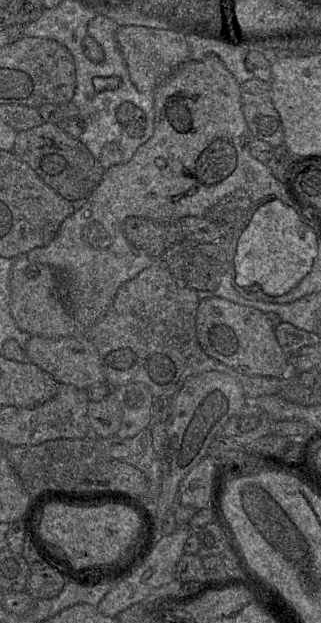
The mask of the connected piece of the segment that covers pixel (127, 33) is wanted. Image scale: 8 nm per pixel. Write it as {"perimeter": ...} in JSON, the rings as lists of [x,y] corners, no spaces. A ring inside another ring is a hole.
{"perimeter":[[[123,26],[116,32],[116,41],[126,63],[129,78],[139,92],[153,92],[180,65],[191,59],[184,35],[170,29]]]}

